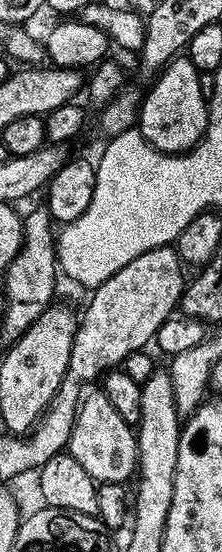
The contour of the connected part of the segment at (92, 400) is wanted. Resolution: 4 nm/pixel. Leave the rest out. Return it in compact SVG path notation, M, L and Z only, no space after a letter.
M96 391L83 398L79 402L79 409L76 413L76 421L73 424L73 431L67 444L67 452L72 454L78 463L82 463L82 468L86 475L90 475L97 483L118 484L127 482L127 477L131 478L138 469L138 454L136 452L136 435L133 426L118 411L114 411L114 406L110 399L106 399L103 391Z

